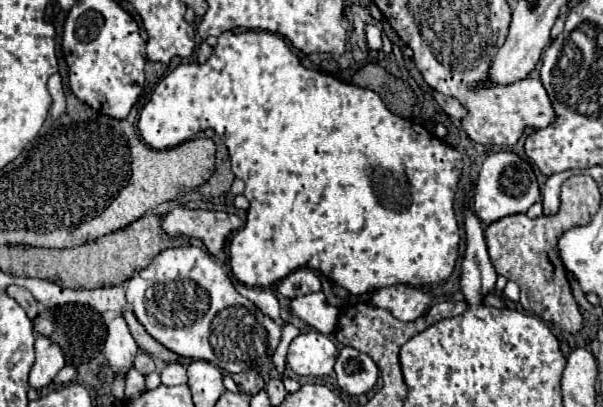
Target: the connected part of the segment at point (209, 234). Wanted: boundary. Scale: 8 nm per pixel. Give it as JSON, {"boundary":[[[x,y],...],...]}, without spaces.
{"boundary":[[[183,206],[173,208],[163,216],[163,230],[169,236],[191,236],[205,244],[205,248],[217,256],[223,250],[227,236],[243,226],[241,216],[213,210],[189,210]]]}

